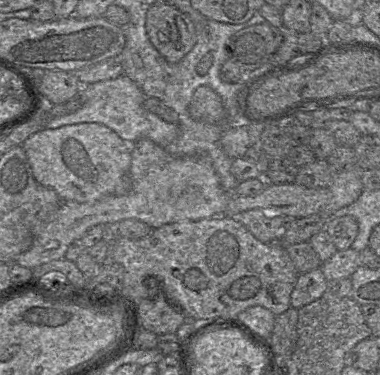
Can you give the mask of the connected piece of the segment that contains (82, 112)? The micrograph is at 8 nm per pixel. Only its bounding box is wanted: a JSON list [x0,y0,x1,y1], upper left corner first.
[46,74,179,147]

